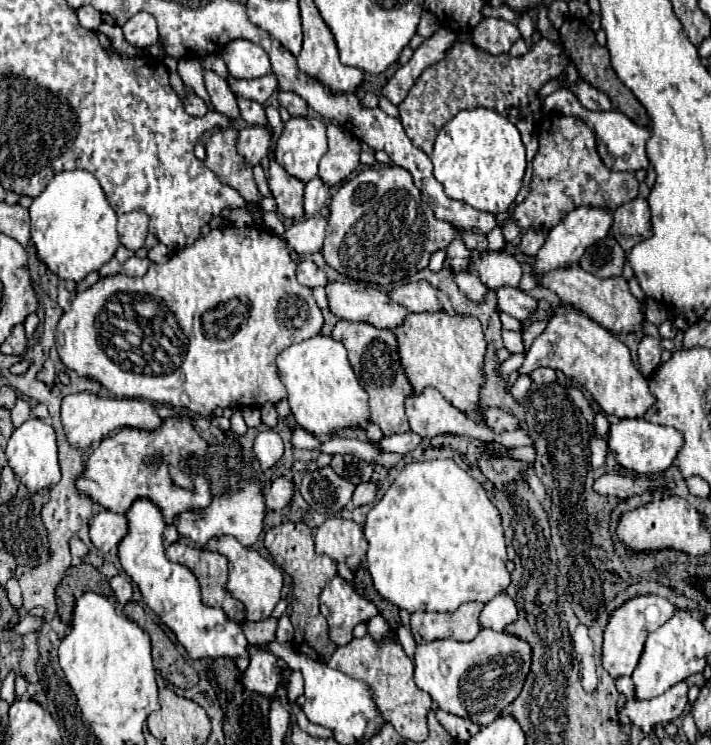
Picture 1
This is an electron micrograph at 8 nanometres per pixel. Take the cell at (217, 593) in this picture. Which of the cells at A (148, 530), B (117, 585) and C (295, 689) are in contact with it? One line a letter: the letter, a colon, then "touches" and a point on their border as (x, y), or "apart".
A: touches (199, 587)
B: apart
C: apart

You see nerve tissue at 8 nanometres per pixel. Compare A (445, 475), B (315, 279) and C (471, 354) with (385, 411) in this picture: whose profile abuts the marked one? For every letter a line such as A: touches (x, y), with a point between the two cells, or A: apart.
A: apart
B: apart
C: touches (400, 361)

